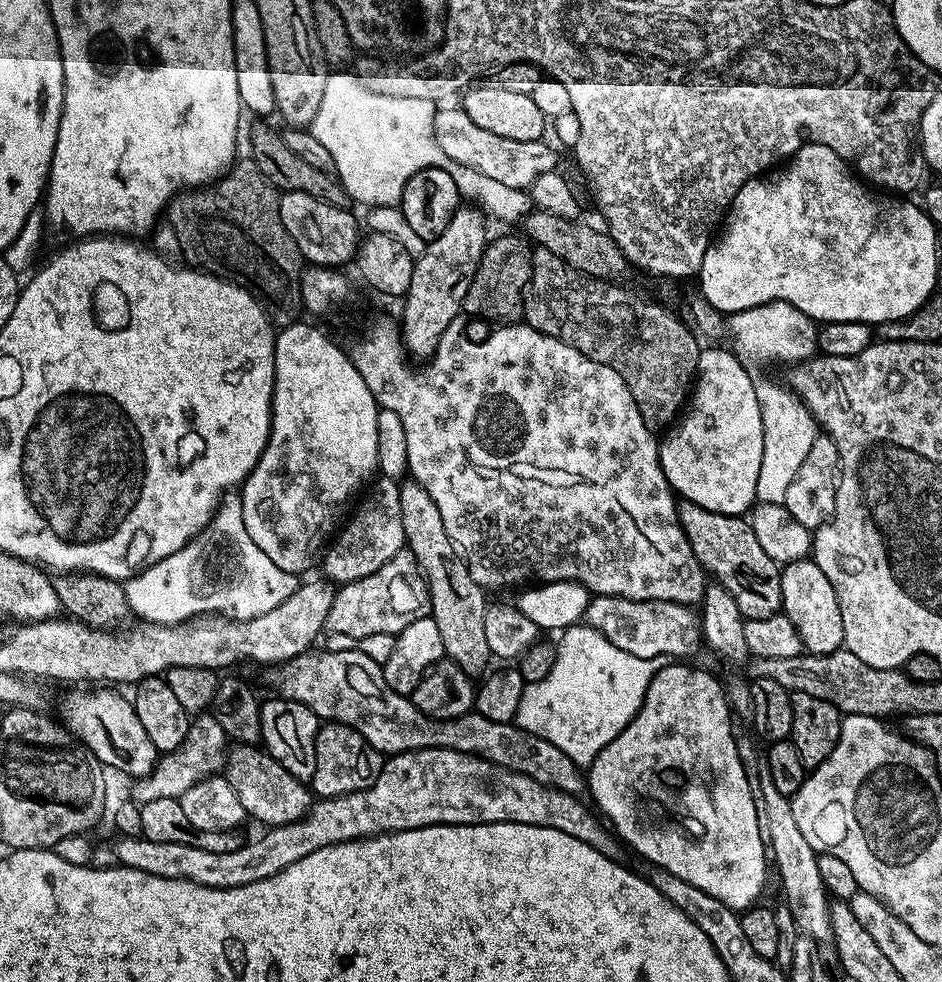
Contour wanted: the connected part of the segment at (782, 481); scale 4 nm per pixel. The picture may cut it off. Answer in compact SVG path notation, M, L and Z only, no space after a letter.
M761 379L756 386L764 435L762 470L758 474L756 487L756 499L759 503L784 503L786 490L794 482L798 468L805 461L806 454L810 453L818 435L816 419L810 414L807 404L791 388L780 384L771 384L770 381Z

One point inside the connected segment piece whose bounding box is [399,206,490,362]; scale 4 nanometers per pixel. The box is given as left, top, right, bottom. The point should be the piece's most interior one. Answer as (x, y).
(440, 277)

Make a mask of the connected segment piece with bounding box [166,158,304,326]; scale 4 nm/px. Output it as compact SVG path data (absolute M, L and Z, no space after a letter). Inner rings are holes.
M240 158L218 180L172 197L166 221L178 236L185 265L220 276L247 290L276 326L295 324L304 312L300 293L302 257L282 226L281 193L250 158Z

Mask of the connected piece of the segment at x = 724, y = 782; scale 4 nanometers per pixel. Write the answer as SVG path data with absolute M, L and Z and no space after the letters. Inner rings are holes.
M688 662L665 663L650 682L646 698L636 717L622 730L622 734L618 734L618 738L614 738L614 742L610 742L600 751L592 764L587 765L586 788L589 793L592 791L592 796L596 799L595 807L608 815L607 823L614 829L615 835L625 845L628 843L638 855L645 856L649 860L647 862L649 865L665 868L670 874L682 878L682 882L698 886L698 890L710 894L710 898L718 898L718 902L722 902L727 908L733 908L739 914L759 901L756 899L764 888L768 870L770 874L770 860L766 855L766 836L762 831L762 812L758 807L758 796L751 792L750 782L747 781L742 762L739 761L733 727L734 716L729 709L723 683L719 684L710 673L703 672L700 668L691 668Z

